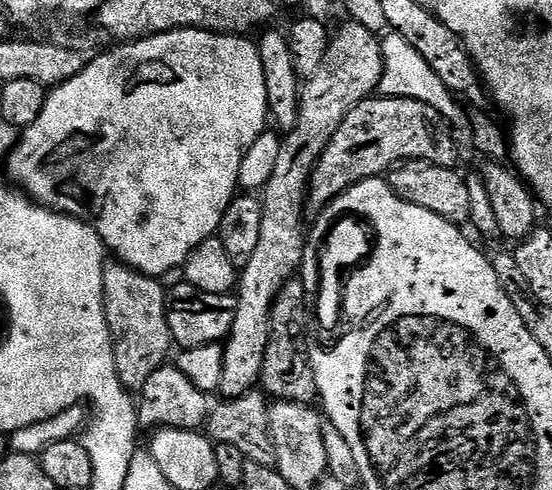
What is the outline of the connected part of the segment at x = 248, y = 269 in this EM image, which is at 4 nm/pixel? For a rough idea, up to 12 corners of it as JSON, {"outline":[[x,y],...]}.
{"outline":[[345,22],[303,81],[260,196],[219,395],[260,384],[276,295],[301,271],[308,183],[379,89],[382,40]]}

